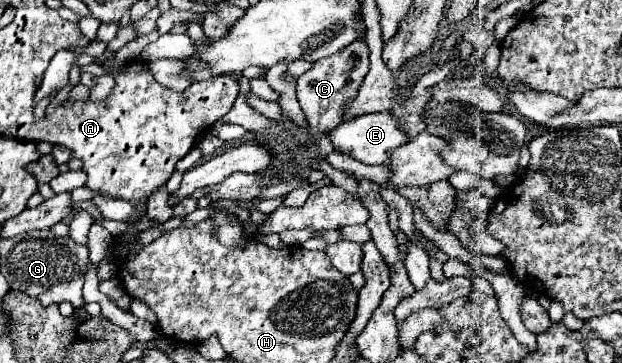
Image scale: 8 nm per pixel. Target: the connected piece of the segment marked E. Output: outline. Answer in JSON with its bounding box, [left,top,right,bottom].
[330,113,408,165]

